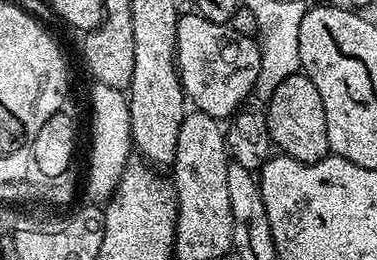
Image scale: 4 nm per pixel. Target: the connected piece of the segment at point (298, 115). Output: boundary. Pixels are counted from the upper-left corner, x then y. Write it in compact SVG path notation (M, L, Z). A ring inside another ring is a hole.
M304 73L287 77L277 86L265 104L264 114L270 142L281 154L301 163L315 163L331 154L324 101L320 101L316 85Z

